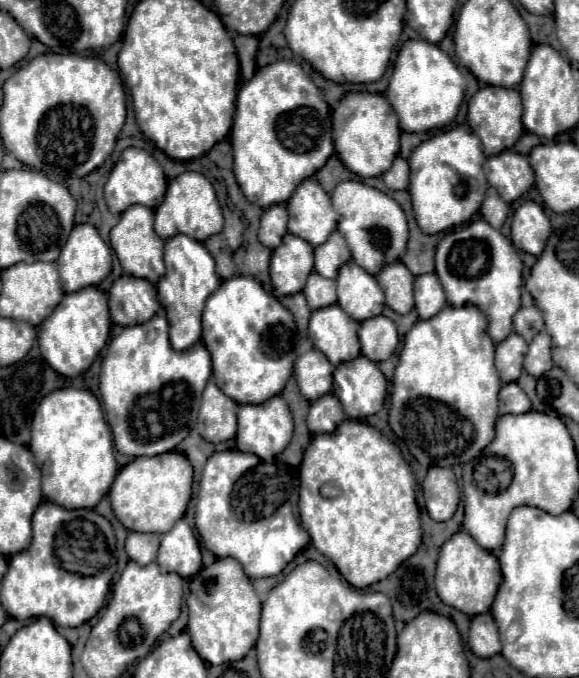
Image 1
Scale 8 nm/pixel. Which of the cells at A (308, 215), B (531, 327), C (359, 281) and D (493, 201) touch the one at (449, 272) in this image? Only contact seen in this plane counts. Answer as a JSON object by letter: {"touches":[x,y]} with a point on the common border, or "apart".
{"A":"apart","B":{"touches":[513,317]},"C":"apart","D":{"touches":[487,222]}}

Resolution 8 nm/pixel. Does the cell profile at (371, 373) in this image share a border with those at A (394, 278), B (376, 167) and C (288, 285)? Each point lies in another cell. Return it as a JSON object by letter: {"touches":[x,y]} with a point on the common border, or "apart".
{"A":"apart","B":"apart","C":"apart"}

